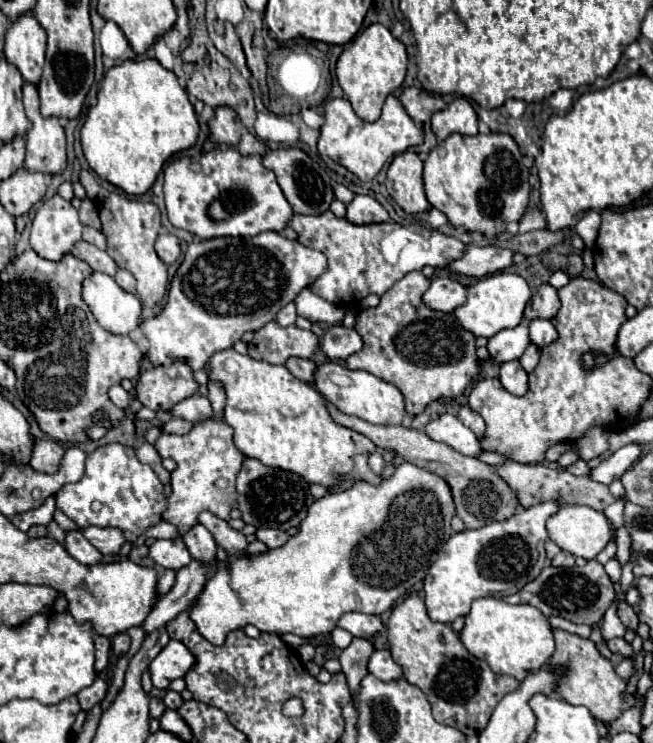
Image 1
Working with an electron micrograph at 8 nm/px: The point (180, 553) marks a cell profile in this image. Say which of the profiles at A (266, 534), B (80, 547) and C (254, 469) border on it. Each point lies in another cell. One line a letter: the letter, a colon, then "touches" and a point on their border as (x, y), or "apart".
A: apart
B: apart
C: apart

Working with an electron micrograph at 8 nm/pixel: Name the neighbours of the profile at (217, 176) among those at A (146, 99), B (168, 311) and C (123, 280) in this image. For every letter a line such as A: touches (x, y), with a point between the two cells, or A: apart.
A: touches (166, 162)
B: touches (237, 236)
C: apart

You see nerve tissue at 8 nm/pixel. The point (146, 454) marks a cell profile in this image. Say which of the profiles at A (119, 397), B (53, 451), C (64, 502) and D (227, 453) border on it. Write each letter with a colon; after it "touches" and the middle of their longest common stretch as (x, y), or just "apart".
A: apart
B: apart
C: touches (150, 467)
D: touches (157, 451)

